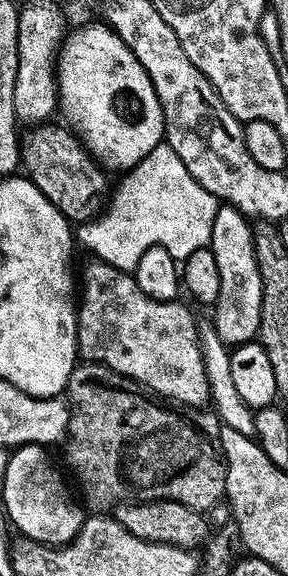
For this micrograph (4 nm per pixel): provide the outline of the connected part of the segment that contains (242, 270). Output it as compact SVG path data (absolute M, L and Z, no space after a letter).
M228 203L218 204L208 243L208 248L212 249L219 263L219 299L212 310L214 313L211 324L227 347L254 340L261 332L263 287L253 242L255 229L252 224L249 226L249 221L250 218L236 206Z

